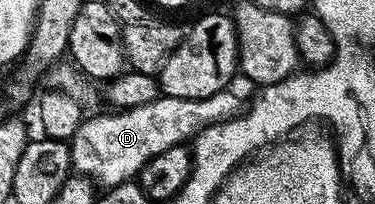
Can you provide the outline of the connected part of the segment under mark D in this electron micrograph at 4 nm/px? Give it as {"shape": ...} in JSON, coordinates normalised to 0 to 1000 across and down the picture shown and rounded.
{"shape":[[[597,436],[544,485],[485,485],[424,466],[379,520],[285,549],[221,583],[187,681],[187,789],[195,838],[245,877],[277,922],[304,922],[365,868],[395,789],[437,735],[499,701],[552,618],[613,588],[643,554],[637,480]]]}

